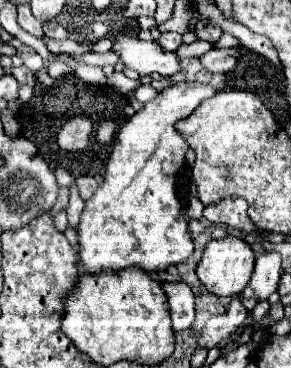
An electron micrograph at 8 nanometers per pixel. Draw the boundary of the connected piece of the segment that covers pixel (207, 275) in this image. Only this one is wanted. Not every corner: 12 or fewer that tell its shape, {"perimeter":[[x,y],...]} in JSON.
{"perimeter":[[237,236],[211,240],[195,274],[215,296],[247,286],[255,254]]}

